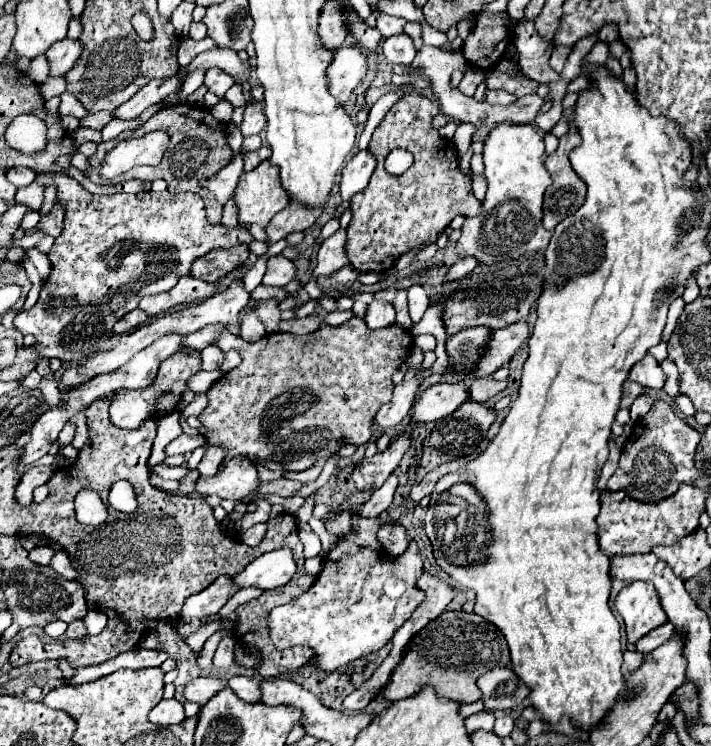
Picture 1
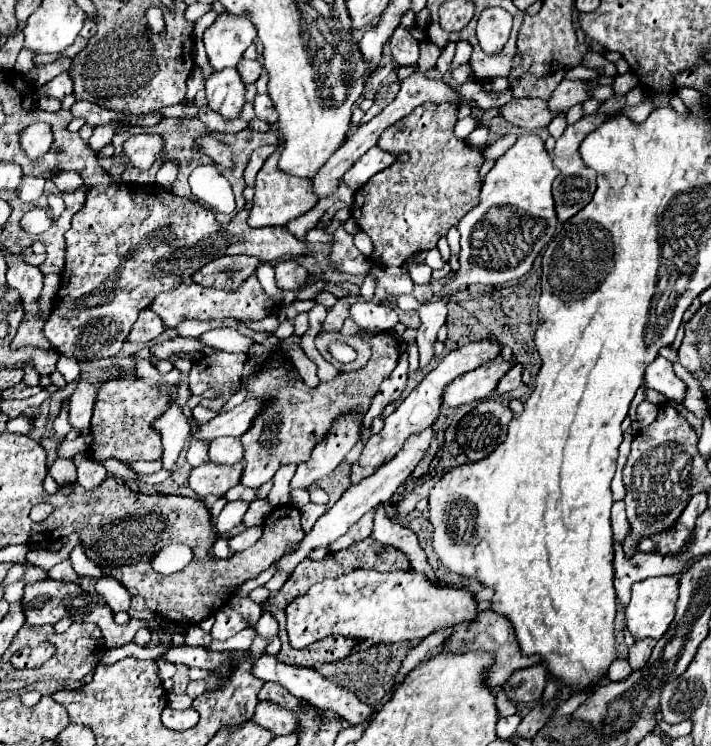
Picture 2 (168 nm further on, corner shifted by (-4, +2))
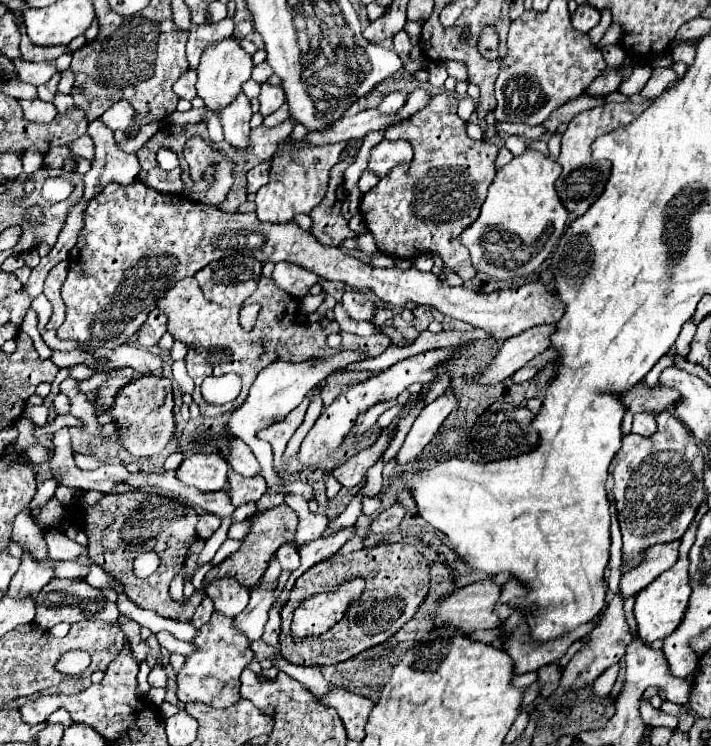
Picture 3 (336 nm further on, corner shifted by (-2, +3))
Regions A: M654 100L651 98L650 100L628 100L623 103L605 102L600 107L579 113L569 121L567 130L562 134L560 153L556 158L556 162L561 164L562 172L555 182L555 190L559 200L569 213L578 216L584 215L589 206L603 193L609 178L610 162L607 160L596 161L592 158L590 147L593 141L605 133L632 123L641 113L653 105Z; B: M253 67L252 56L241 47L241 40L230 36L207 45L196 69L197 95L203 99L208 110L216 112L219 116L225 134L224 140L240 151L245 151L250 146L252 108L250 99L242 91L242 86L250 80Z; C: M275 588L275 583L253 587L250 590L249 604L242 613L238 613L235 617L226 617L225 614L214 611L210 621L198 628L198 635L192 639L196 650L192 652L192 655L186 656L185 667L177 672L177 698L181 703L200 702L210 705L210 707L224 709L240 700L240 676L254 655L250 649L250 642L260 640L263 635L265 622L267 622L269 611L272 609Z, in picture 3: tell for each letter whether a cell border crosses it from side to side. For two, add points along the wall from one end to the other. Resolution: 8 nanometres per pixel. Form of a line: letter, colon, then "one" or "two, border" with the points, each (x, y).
A: one
B: two, border (241, 89), (228, 104), (216, 112)
C: two, border (232, 617), (231, 624), (250, 641)

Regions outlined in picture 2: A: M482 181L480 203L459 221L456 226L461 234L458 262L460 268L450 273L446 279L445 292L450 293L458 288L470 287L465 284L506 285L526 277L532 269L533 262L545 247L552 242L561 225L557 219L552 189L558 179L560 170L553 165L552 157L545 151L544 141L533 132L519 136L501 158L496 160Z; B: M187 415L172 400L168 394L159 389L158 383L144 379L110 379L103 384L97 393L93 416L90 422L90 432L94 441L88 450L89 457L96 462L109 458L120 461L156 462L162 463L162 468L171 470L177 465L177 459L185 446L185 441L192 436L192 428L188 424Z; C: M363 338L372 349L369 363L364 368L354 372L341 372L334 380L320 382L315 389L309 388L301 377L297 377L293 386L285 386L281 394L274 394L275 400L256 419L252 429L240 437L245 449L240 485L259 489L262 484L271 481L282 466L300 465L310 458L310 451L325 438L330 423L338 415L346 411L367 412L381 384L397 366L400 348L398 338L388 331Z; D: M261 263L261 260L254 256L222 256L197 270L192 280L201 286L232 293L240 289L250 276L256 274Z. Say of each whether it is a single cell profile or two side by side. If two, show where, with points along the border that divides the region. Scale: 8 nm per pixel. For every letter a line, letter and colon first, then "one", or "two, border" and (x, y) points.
A: one
B: two, border (173, 400), (153, 423), (153, 426), (160, 434), (163, 445), (160, 460)
C: one
D: one

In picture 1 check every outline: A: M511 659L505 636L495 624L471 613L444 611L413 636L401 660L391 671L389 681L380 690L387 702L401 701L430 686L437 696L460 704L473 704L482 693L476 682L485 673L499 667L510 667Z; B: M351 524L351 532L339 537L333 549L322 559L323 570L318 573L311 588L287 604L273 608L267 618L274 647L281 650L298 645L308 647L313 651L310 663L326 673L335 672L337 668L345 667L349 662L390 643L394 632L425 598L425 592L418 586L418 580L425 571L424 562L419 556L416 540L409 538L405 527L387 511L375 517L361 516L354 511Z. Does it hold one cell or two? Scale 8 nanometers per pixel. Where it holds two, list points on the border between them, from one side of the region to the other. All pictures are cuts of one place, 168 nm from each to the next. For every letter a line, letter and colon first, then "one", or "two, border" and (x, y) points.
A: one
B: two, border (397, 524), (384, 525), (377, 532), (383, 549), (396, 555), (405, 549), (410, 538)

